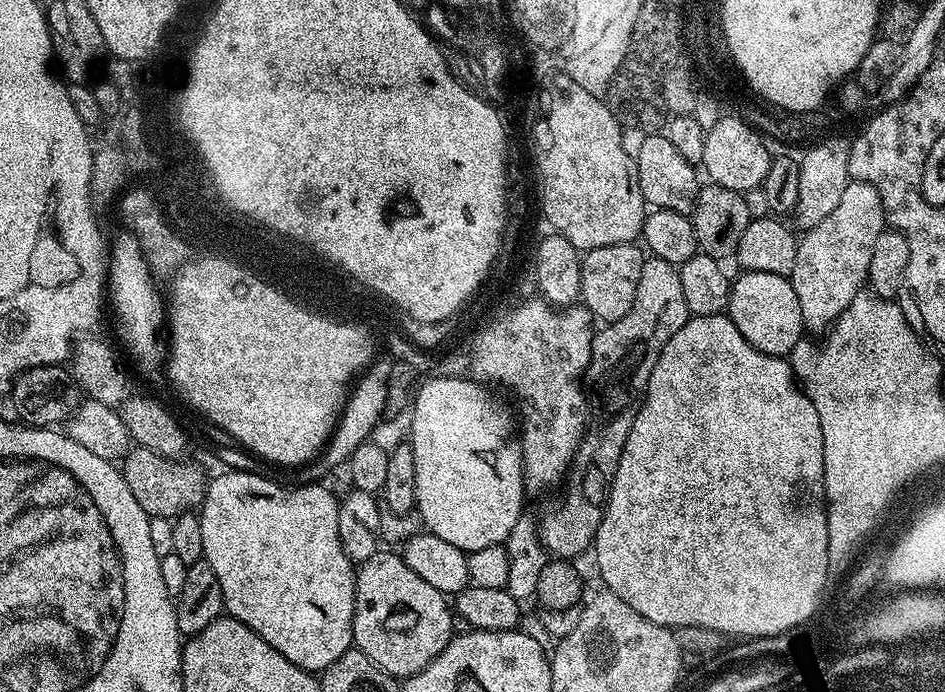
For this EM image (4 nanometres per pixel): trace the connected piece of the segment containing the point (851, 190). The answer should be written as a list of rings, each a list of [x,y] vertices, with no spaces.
[[[852,180],[842,190],[842,202],[834,206],[834,211],[826,214],[818,226],[807,229],[799,237],[796,245],[796,261],[790,277],[794,286],[794,294],[798,294],[798,306],[802,306],[802,318],[805,329],[809,333],[820,332],[832,327],[836,319],[852,304],[852,299],[865,287],[870,266],[870,254],[874,254],[874,242],[878,242],[878,234],[886,230],[882,198],[874,186],[861,180]]]

